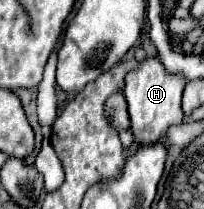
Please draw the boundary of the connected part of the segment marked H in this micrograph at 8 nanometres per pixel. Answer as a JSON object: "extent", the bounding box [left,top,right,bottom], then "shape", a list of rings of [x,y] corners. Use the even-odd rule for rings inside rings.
{"extent":[123,57,185,145],"shape":[[[149,57],[139,63],[137,69],[129,71],[125,77],[123,95],[129,103],[131,115],[131,133],[139,145],[167,143],[167,131],[171,125],[181,125],[185,115],[181,109],[181,93],[185,87],[185,79],[181,75],[171,75],[165,71],[159,57]]]}

